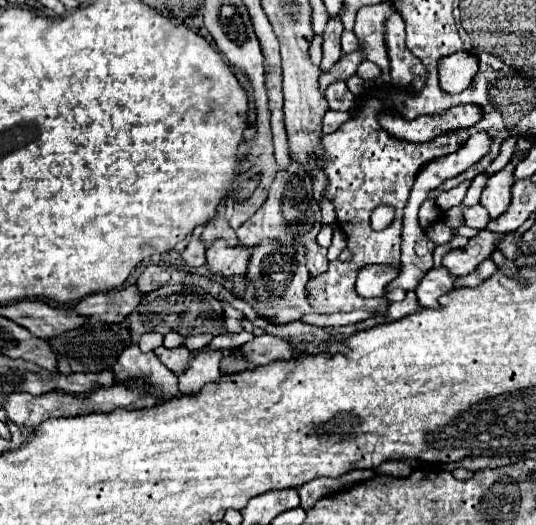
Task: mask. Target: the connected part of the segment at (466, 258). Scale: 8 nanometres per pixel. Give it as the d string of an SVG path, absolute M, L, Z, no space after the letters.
M484 229L480 235L472 237L464 249L450 251L442 265L450 271L450 275L460 277L460 275L470 275L476 271L478 263L490 259L490 255L496 251L498 243L504 239L504 233L492 233Z

